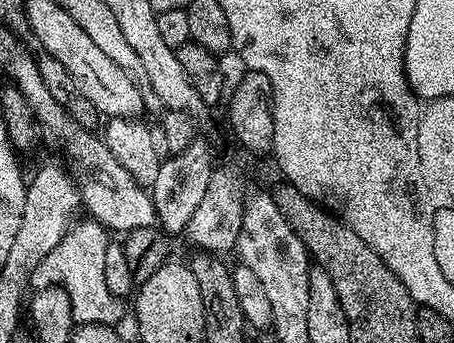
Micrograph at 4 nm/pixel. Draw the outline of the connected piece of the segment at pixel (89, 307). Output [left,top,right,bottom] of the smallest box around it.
[29,220,127,327]

